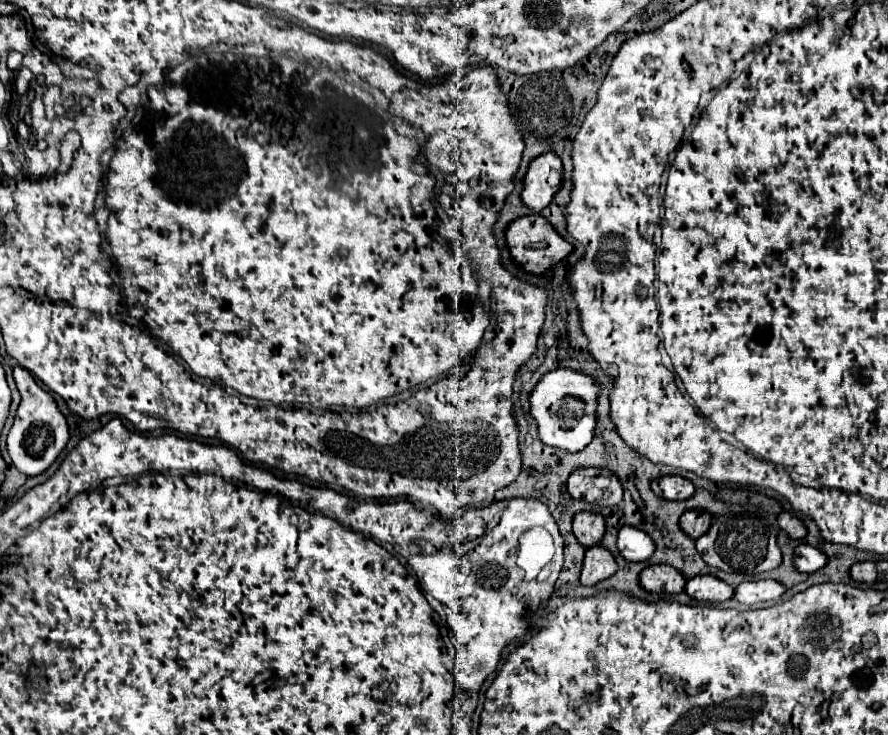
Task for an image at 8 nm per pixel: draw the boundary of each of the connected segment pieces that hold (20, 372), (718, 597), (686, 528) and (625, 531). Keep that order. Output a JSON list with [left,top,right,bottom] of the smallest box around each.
[[8,365,70,477],[686,575,734,601],[680,509,712,539],[618,525,656,561]]

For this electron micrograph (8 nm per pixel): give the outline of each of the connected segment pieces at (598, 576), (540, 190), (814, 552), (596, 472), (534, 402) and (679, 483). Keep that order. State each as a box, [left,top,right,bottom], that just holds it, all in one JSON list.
[[580,545,618,585],[522,151,562,211],[794,545,828,573],[566,467,622,507],[530,369,602,453],[658,475,694,501]]

